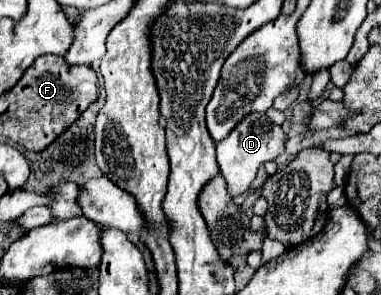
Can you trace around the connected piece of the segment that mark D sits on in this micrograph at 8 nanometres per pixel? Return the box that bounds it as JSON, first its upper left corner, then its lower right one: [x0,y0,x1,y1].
[217,113,285,197]

